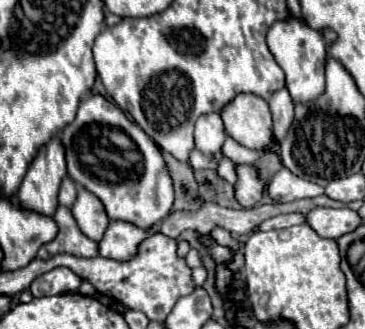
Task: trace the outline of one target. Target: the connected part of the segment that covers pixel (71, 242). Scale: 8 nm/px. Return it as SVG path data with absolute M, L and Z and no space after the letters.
M58 206L58 210L54 212L54 220L58 220L60 232L50 244L44 244L40 248L40 252L38 252L40 260L48 260L56 254L70 254L76 258L98 256L98 242L94 242L82 234L82 230L78 228L78 224L68 208Z

